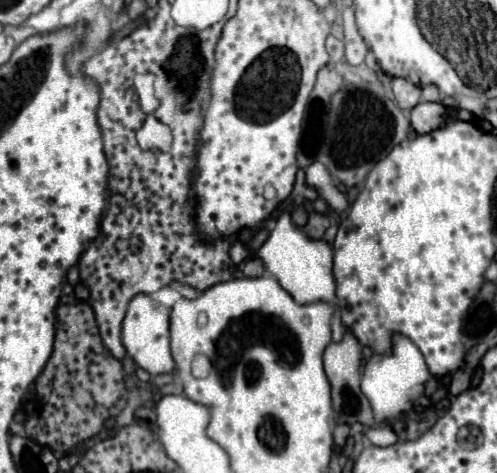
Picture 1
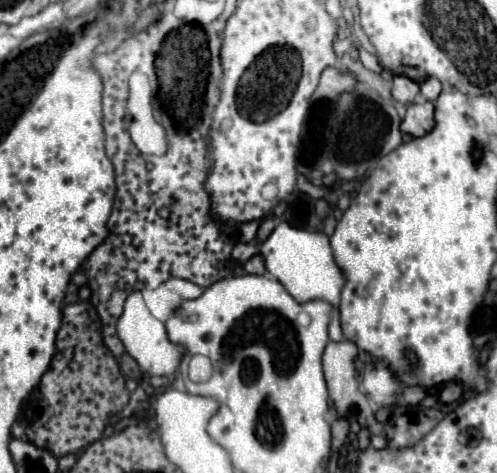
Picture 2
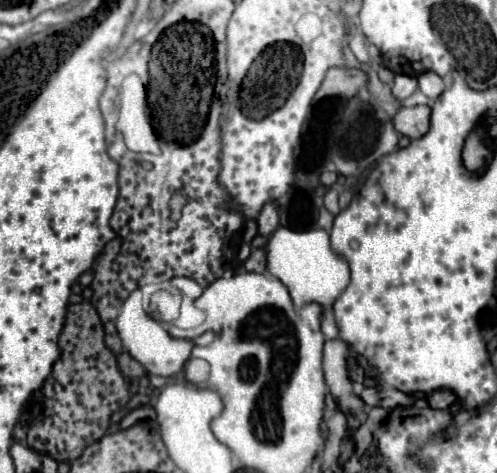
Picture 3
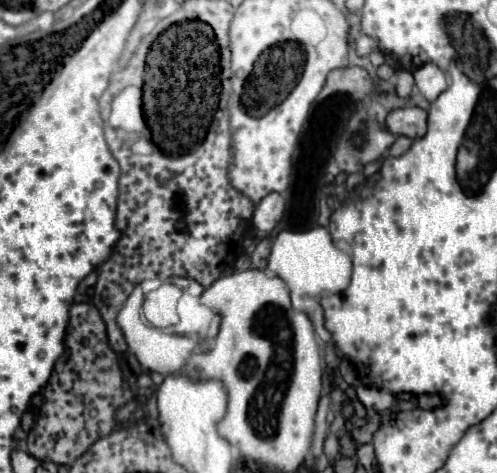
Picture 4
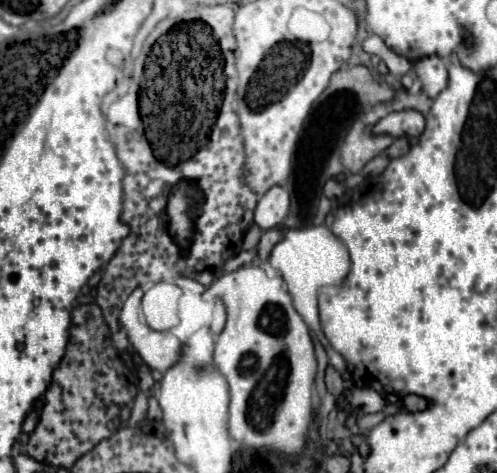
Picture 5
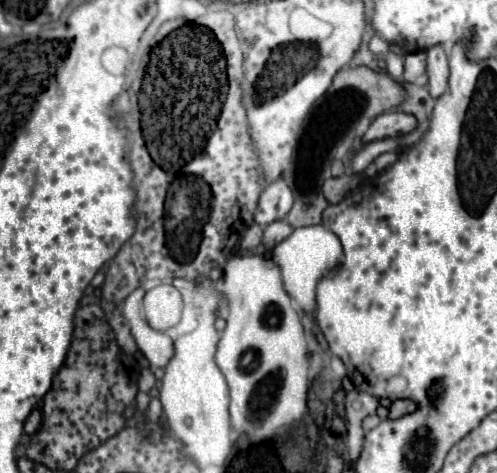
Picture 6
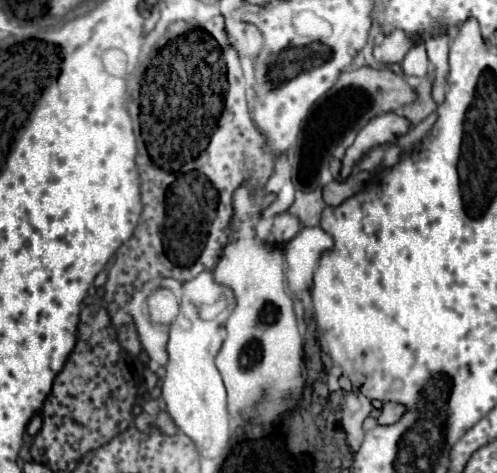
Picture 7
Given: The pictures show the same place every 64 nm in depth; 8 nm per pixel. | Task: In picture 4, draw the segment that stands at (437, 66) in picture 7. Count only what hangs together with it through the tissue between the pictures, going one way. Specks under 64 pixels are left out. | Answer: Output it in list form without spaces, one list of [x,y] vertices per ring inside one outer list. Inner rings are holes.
[[[424,64],[422,68],[418,68],[414,72],[414,78],[418,90],[428,102],[434,102],[446,88],[446,74],[440,72],[440,68],[436,68],[434,64]]]

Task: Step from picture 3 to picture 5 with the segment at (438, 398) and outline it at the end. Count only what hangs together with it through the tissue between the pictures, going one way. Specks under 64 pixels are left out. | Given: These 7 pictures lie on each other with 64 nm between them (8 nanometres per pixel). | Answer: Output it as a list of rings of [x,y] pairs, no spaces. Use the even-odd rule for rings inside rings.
[[[410,394],[410,396],[404,396],[404,406],[406,406],[406,410],[418,412],[418,410],[426,410],[428,408],[428,400],[424,400],[422,396]]]

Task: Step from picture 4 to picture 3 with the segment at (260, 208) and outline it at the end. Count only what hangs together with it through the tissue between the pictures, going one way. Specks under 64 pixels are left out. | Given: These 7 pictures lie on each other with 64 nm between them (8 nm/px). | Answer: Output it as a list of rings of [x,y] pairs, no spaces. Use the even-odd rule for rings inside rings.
[[[268,202],[260,216],[258,216],[258,234],[262,236],[270,236],[276,228],[278,228],[278,204],[276,202]]]

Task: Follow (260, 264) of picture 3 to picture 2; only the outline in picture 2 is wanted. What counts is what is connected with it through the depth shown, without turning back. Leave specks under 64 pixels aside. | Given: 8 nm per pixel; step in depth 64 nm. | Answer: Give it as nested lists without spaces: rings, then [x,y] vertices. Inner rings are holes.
[[[252,256],[246,264],[244,264],[244,270],[248,274],[264,274],[266,272],[266,266],[264,266],[264,260],[260,256]]]

